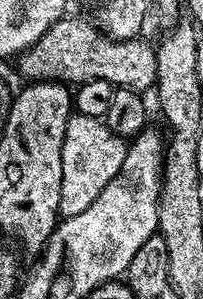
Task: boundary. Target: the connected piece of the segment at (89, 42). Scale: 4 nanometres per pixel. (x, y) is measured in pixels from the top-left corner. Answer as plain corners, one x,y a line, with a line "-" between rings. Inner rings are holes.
63,16
56,20
54,24
34,44
27,50
17,55
18,70
26,77
27,83
32,82
60,82
63,84
81,84
88,80
108,80
115,88
123,86
129,90
146,92
146,89
153,87
158,73
158,63
156,61
156,50
153,45
142,42
141,37
115,41
88,17
78,19

